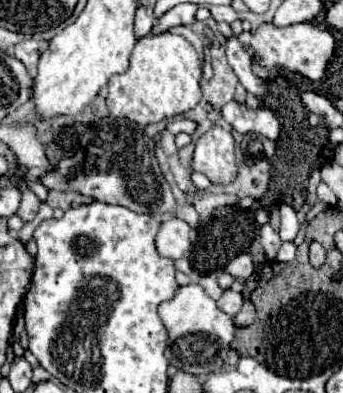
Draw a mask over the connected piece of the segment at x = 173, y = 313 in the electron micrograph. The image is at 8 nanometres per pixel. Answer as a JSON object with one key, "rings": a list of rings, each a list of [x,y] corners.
{"rings":[[[191,283],[177,287],[175,295],[157,307],[157,313],[169,335],[165,349],[169,365],[197,377],[215,373],[223,367],[223,361],[229,353],[229,343],[233,341],[237,327],[229,315],[217,309],[217,303],[199,285]]]}

